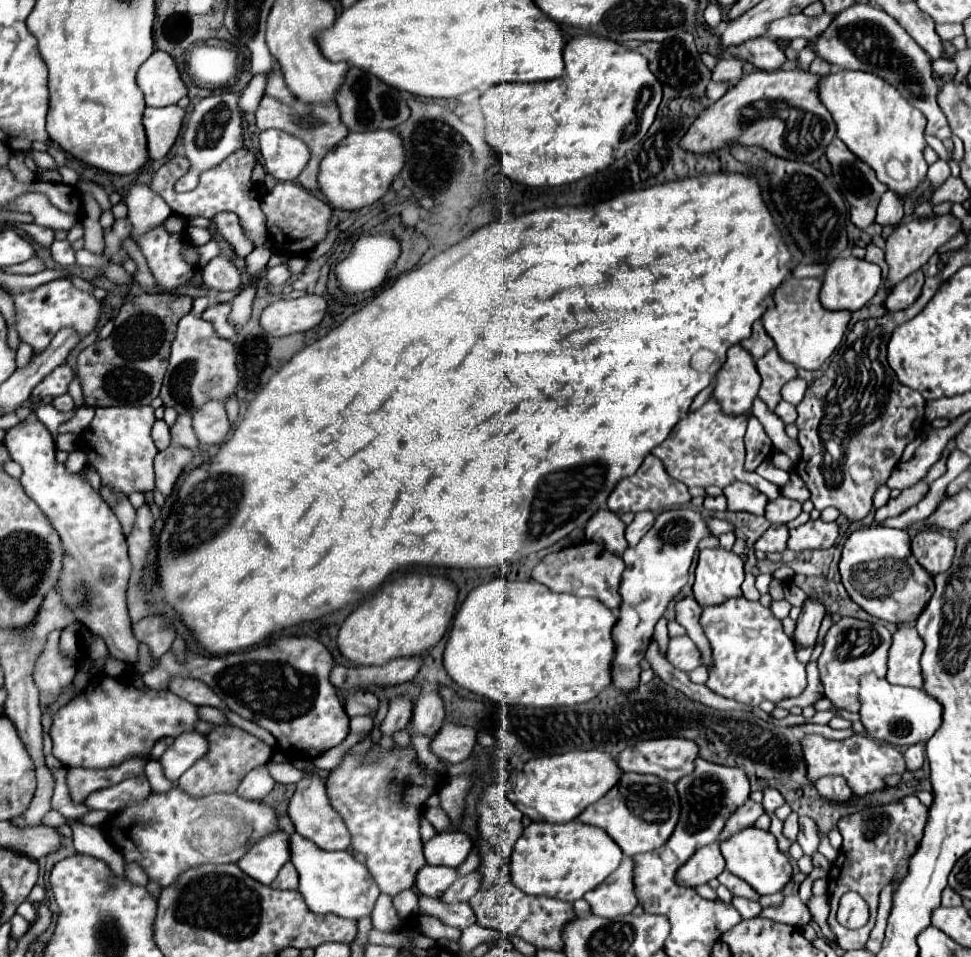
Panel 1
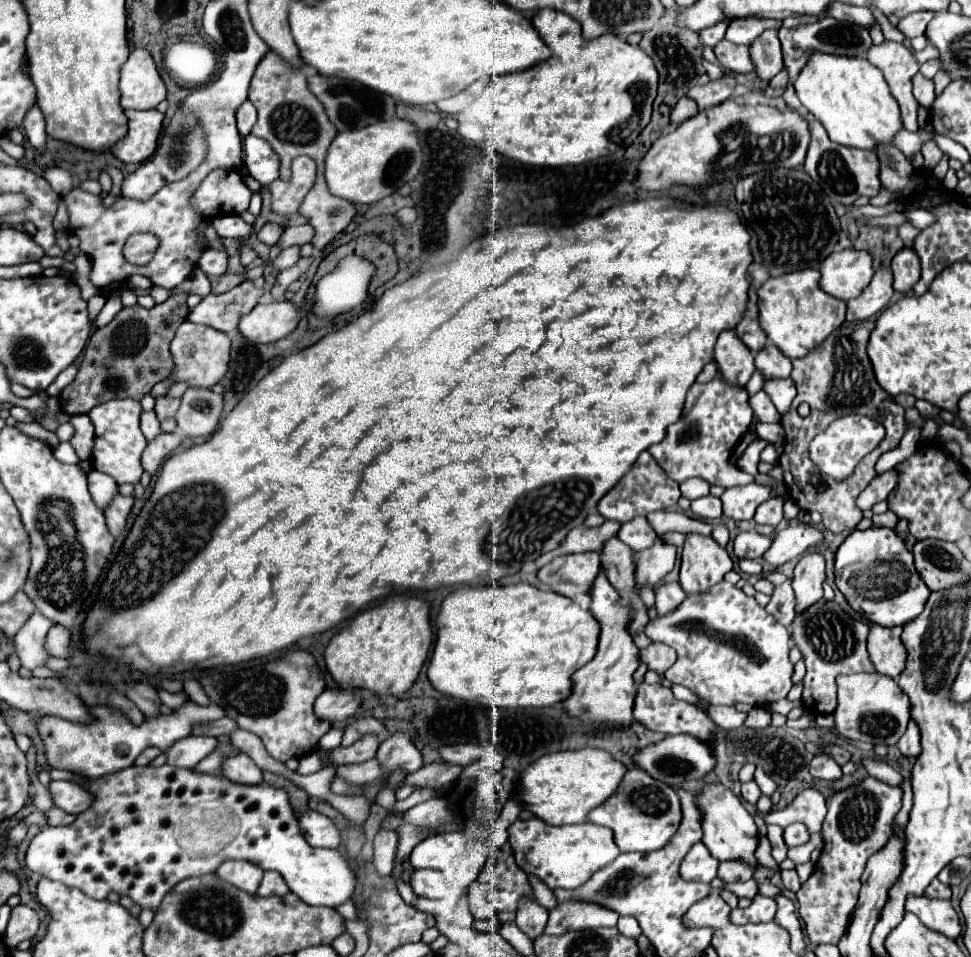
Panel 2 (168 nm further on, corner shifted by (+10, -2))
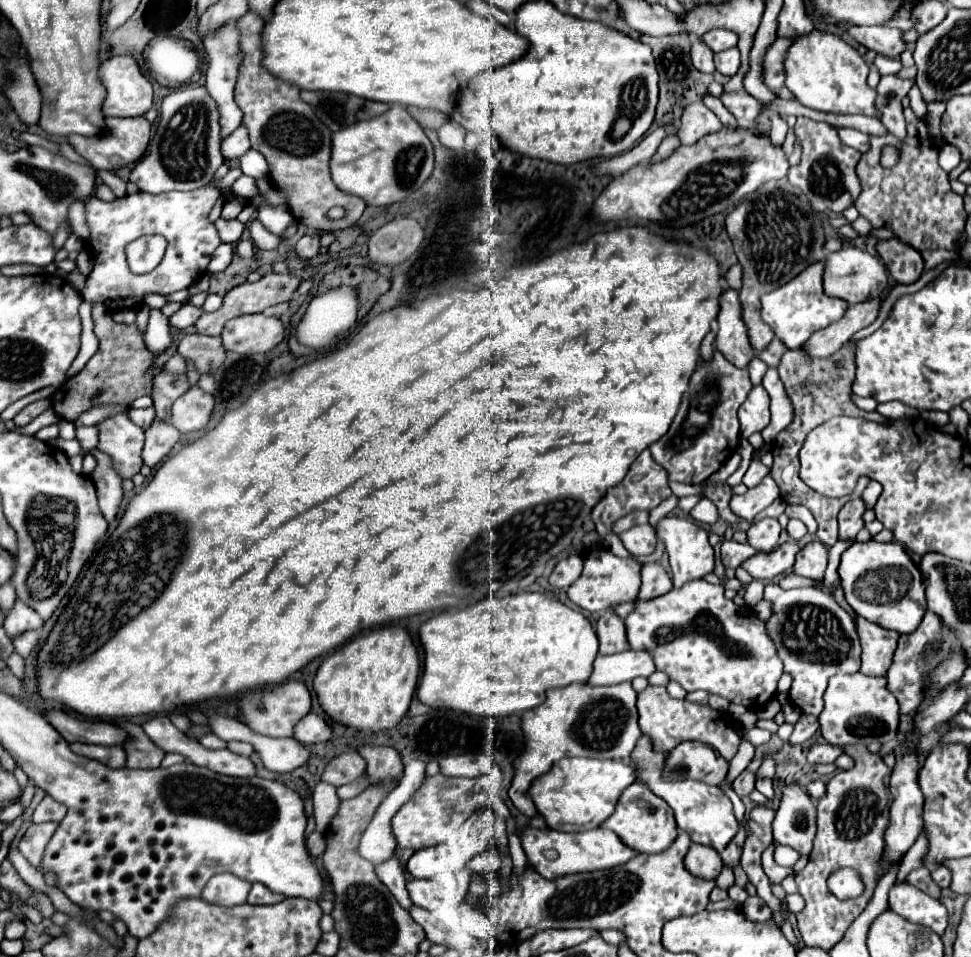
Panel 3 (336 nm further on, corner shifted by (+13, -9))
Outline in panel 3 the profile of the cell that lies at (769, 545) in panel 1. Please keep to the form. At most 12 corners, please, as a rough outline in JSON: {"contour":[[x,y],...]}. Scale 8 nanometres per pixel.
{"contour":[[722,542],[722,562],[738,568],[756,554],[756,548],[740,542]]}

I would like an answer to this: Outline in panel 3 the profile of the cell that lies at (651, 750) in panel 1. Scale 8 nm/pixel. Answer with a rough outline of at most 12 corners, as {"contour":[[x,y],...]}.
{"contour":[[708,744],[668,752],[662,780],[704,780],[716,766]]}

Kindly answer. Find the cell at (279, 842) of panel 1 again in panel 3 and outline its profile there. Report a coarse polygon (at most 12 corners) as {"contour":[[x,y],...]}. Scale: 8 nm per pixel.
{"contour":[[232,874],[208,880],[202,898],[218,906],[246,902],[252,884]]}

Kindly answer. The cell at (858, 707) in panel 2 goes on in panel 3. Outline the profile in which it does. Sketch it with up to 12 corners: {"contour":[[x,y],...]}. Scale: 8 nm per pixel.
{"contour":[[842,674],[818,716],[836,746],[888,744],[898,700],[886,678]]}

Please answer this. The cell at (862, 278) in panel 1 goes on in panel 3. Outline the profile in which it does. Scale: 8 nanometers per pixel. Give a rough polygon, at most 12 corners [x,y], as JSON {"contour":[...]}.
{"contour":[[866,250],[830,254],[824,292],[848,304],[880,296],[884,264]]}

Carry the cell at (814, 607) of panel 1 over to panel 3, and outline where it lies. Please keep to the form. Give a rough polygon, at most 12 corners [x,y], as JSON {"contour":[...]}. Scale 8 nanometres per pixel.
{"contour":[[820,542],[798,552],[794,572],[822,582],[828,548]]}

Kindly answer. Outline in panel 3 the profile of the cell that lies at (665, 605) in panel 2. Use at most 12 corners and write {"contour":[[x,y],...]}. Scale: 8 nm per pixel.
{"contour":[[654,562],[642,566],[638,600],[672,590],[666,570]]}

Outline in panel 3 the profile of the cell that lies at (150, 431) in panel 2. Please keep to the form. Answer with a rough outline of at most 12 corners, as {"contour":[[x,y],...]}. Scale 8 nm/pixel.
{"contour":[[130,408],[130,420],[142,430],[154,424],[154,408],[134,410]]}

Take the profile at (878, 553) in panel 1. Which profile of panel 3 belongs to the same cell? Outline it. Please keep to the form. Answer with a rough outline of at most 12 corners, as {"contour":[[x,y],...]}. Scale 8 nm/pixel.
{"contour":[[854,542],[838,576],[852,610],[912,632],[922,574],[898,542]]}

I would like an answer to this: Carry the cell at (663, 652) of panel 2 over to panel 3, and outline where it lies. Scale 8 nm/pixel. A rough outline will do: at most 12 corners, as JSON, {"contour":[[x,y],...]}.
{"contour":[[628,650],[594,660],[588,684],[620,684],[656,672],[652,656]]}

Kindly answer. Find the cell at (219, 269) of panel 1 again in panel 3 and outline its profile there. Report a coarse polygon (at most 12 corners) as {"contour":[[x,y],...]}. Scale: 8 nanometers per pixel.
{"contour":[[220,244],[206,268],[208,274],[226,270],[234,244]]}

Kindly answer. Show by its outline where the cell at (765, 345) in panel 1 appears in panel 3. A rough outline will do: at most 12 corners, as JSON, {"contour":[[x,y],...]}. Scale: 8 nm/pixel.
{"contour":[[778,184],[746,196],[726,230],[744,268],[750,346],[774,338],[760,296],[824,262],[808,200]]}

